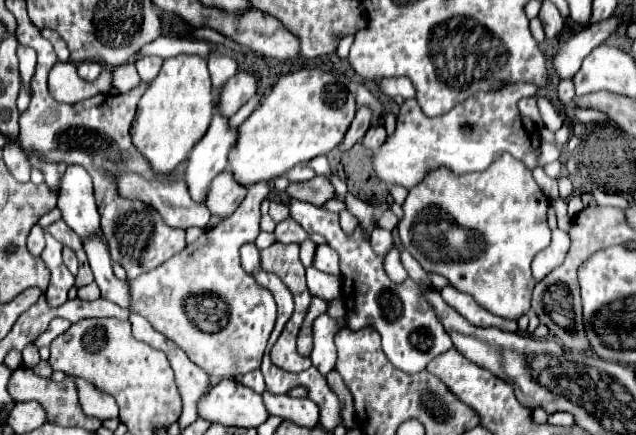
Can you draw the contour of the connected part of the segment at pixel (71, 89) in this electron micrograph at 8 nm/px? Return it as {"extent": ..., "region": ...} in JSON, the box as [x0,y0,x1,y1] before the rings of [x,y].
{"extent":[49,62,111,104],"region":[[[57,62],[49,72],[49,92],[57,102],[75,104],[95,94],[111,92],[111,72],[105,68],[95,82],[83,82],[73,62]]]}

